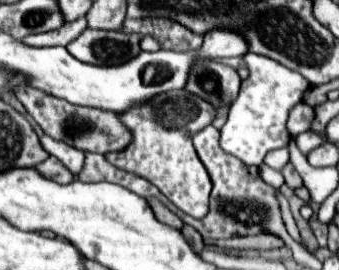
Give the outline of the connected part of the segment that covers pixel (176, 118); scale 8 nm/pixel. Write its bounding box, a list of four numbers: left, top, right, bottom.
[105,90,217,219]

